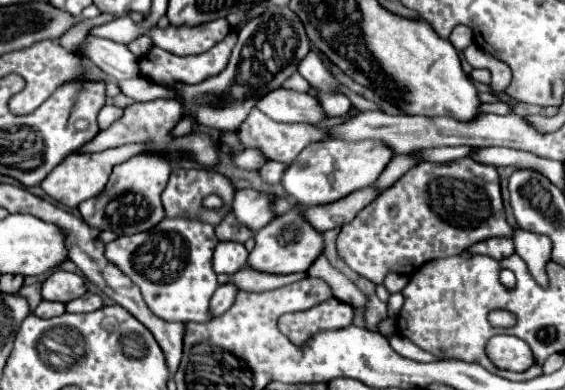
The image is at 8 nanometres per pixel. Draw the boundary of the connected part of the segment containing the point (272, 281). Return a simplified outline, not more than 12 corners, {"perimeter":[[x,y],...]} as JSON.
{"perimeter":[[242,267],[232,275],[238,289],[260,293],[306,277],[262,273]]}

